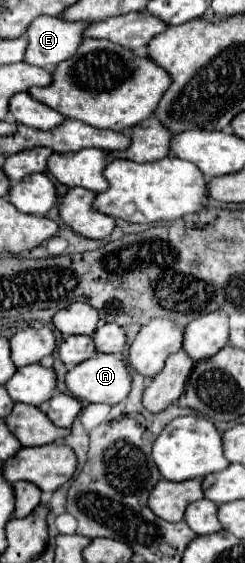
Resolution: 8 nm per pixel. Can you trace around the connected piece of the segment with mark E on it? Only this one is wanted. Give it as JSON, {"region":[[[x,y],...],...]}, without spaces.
{"region":[[[60,17],[34,19],[26,29],[28,47],[24,61],[34,67],[52,69],[76,53],[84,29],[86,25],[68,25],[66,21],[60,21]]]}

